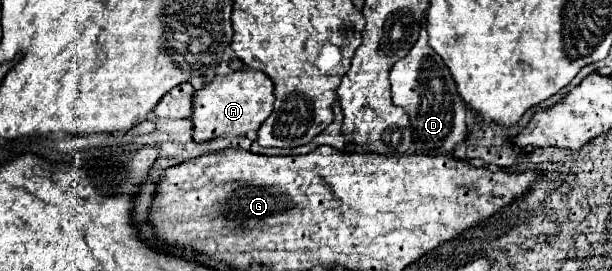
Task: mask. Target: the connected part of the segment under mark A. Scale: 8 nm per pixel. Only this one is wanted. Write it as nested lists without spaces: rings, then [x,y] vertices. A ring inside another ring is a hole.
[[[234,70],[224,76],[214,76],[204,88],[194,92],[192,100],[192,122],[194,140],[208,142],[220,134],[246,134],[258,130],[260,124],[270,116],[274,104],[274,86],[264,72],[258,70]]]

